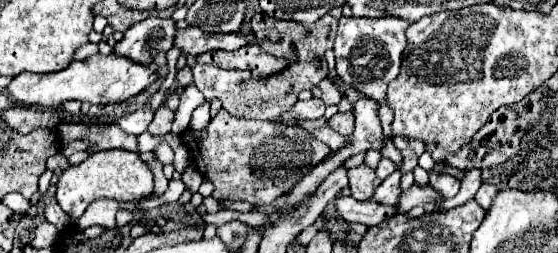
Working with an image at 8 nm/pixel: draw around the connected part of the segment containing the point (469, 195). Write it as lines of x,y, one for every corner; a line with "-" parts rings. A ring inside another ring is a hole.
478,168
470,170
470,172
468,172
468,174
462,178
462,186
460,186
460,192
458,192
454,198
446,198
446,200
442,200
440,202
442,210
450,210
450,208
454,208
454,206
460,206
460,204
466,204
468,200
472,200
480,184
482,184
482,178
480,178
480,170
478,170

